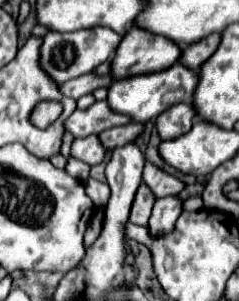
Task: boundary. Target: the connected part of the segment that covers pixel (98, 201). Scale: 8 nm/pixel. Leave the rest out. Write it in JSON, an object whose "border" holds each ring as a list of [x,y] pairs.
{"border":[[[89,177],[85,181],[85,191],[97,207],[103,207],[109,201],[109,185],[107,183],[101,183],[101,181],[95,181],[95,179]]]}

